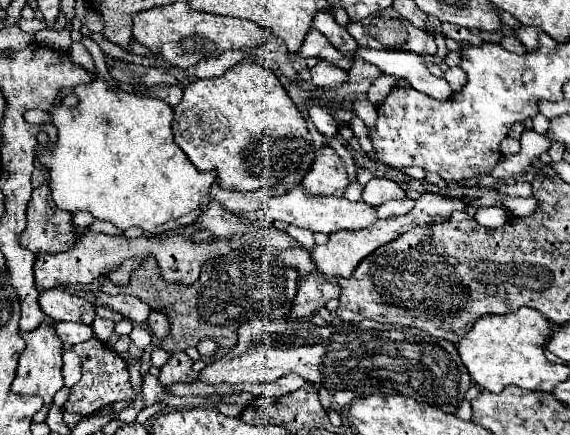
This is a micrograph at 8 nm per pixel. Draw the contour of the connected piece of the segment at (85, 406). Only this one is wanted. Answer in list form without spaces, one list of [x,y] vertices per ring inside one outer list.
[[[90,338],[88,342],[76,344],[72,348],[82,362],[82,378],[78,384],[70,388],[70,396],[64,404],[66,412],[78,412],[82,416],[90,416],[92,412],[98,412],[104,406],[110,406],[112,402],[126,400],[134,396],[134,388],[130,384],[130,374],[126,362],[114,354],[106,344],[102,344],[98,338]]]

